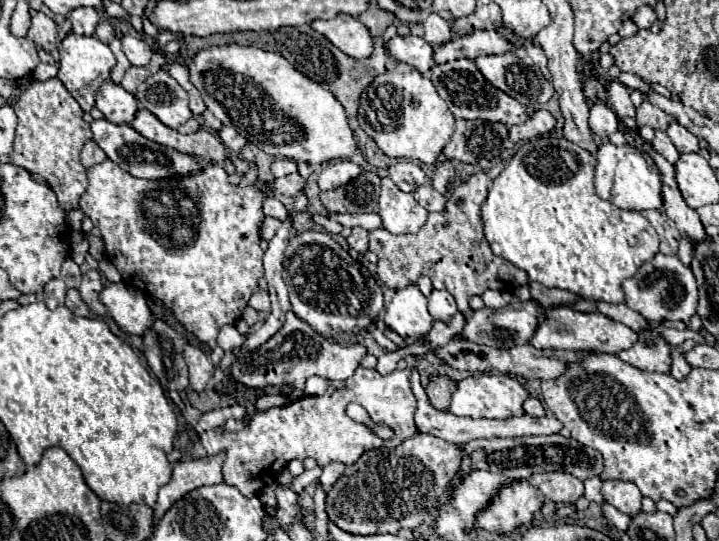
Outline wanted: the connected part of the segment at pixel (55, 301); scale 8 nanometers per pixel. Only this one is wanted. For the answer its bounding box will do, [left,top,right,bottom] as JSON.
[44,280,66,310]

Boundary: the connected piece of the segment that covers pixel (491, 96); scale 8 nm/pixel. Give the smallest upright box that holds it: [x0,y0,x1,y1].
[432,58,528,126]

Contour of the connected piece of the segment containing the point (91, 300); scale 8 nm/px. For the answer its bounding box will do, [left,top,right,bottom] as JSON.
[78,270,106,316]

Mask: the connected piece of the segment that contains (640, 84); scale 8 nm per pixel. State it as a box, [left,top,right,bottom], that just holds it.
[618,72,650,92]

